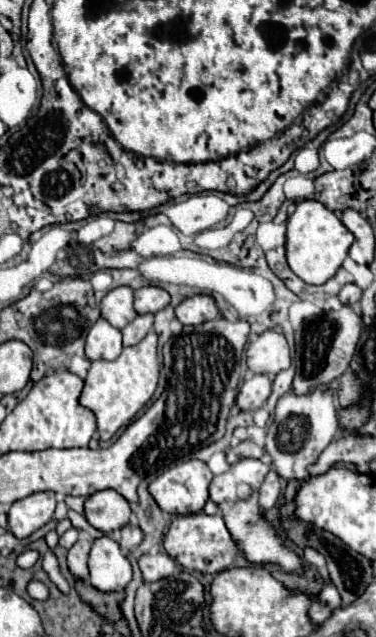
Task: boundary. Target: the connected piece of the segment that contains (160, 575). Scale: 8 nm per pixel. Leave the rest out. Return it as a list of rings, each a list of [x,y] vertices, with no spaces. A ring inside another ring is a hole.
[[[157,553],[157,555],[143,555],[139,559],[139,569],[143,573],[145,581],[159,581],[175,571],[175,561],[167,553]]]

